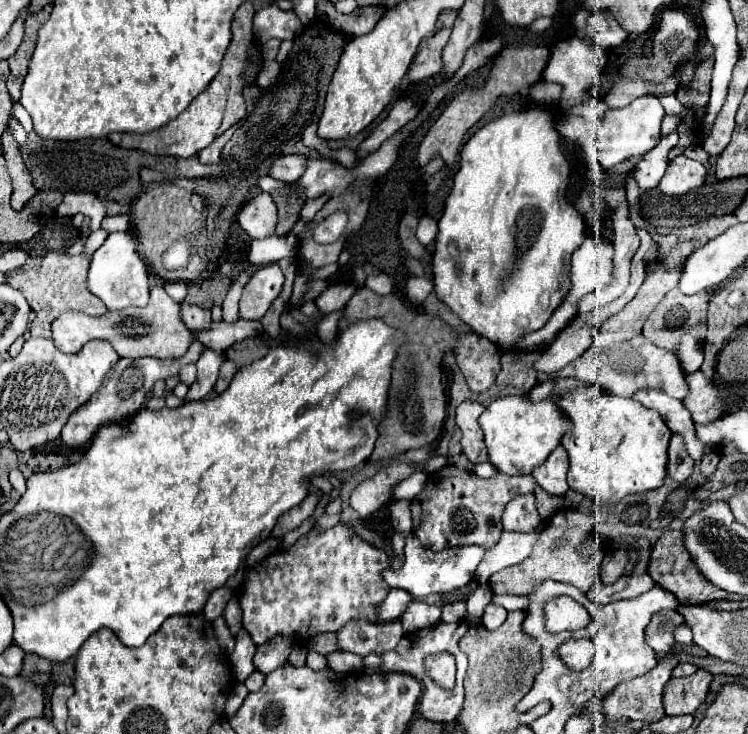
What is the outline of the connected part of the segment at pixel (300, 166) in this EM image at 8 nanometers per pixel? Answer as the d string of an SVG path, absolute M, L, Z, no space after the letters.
M279 156L269 168L269 176L281 182L297 182L305 172L305 164L307 156Z

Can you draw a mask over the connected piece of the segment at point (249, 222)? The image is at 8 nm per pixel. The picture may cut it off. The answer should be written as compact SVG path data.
M259 192L255 198L241 206L237 212L237 222L251 238L273 236L277 224L277 206L269 194Z

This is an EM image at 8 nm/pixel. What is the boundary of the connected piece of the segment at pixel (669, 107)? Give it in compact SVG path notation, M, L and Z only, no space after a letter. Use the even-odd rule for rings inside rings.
M675 94L659 96L659 100L661 100L661 104L663 104L663 108L665 108L667 114L681 114L681 112L685 112L685 106L677 100Z

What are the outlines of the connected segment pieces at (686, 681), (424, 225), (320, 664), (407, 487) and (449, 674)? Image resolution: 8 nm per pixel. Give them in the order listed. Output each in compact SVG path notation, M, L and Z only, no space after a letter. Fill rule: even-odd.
M699 670L697 674L687 678L671 678L665 684L665 692L663 692L665 714L667 716L693 714L705 700L711 678L713 676L705 670Z
M433 218L419 220L419 224L417 224L417 240L419 240L419 244L427 246L427 244L431 244L435 240L435 236L437 236L437 222Z
M309 650L305 664L307 664L309 668L313 668L313 670L323 670L323 668L327 668L327 658L325 658L323 654L315 652L315 650Z
M413 472L409 478L405 478L401 484L395 486L393 498L403 498L403 500L413 500L425 486L427 476L423 472Z
M439 652L427 658L427 672L431 678L439 684L445 686L445 690L455 686L455 658L447 652Z

